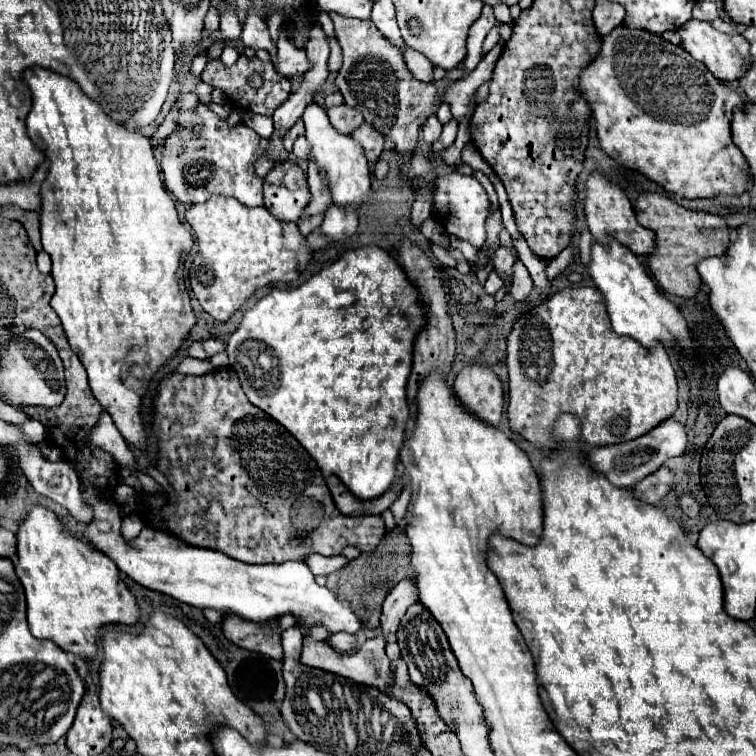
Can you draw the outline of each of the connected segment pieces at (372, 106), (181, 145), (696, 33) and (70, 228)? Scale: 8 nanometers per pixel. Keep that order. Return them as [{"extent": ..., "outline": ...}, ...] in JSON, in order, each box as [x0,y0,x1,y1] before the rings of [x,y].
[{"extent":[329,13,441,157],"outline":[[[329,13],[329,17],[335,23],[335,35],[343,47],[343,67],[337,73],[335,83],[345,97],[345,105],[357,109],[365,123],[391,139],[401,157],[411,157],[417,151],[419,127],[429,115],[435,115],[441,105],[435,85],[413,77],[405,65],[403,53],[379,33],[373,21],[359,21],[337,13]]]},{"extent":[161,103,265,207],"outline":[[[203,103],[193,111],[199,117],[199,129],[177,127],[165,139],[161,149],[161,169],[167,191],[185,205],[205,203],[209,195],[233,195],[249,207],[263,205],[265,179],[255,173],[255,159],[261,151],[263,139],[243,123],[231,127]]]},{"extent":[679,19,749,81],"outline":[[[691,19],[685,25],[679,27],[679,35],[681,35],[681,45],[683,49],[689,51],[689,55],[701,63],[705,63],[705,67],[717,77],[717,79],[727,79],[727,81],[735,81],[739,79],[745,69],[747,69],[747,55],[749,55],[749,43],[739,35],[739,33],[719,33],[709,21],[699,21],[699,19]]]},{"extent":[23,67,195,449],"outline":[[[29,67],[23,71],[23,81],[31,91],[31,111],[25,119],[27,125],[27,135],[29,139],[43,151],[43,155],[49,159],[49,169],[47,169],[47,177],[41,183],[41,243],[43,243],[43,251],[49,253],[49,257],[53,259],[53,269],[51,269],[51,277],[55,281],[55,295],[51,299],[51,307],[53,311],[59,315],[65,335],[69,339],[71,349],[77,353],[77,357],[81,359],[87,375],[89,375],[89,387],[93,391],[93,395],[97,397],[97,401],[101,403],[101,407],[111,415],[113,423],[117,425],[119,433],[133,443],[139,449],[145,449],[145,431],[141,425],[141,417],[139,417],[139,407],[141,407],[141,397],[147,389],[147,383],[151,381],[153,373],[179,349],[179,345],[183,343],[183,339],[189,335],[191,327],[195,325],[195,315],[189,303],[189,295],[185,291],[184,284],[184,266],[182,262],[183,253],[189,251],[193,247],[193,237],[191,233],[183,227],[183,223],[179,221],[177,209],[173,199],[167,195],[163,181],[161,181],[161,171],[155,159],[155,149],[149,141],[149,137],[145,137],[141,131],[129,129],[123,123],[113,121],[109,115],[105,115],[105,111],[101,111],[99,103],[93,103],[91,97],[87,97],[79,83],[75,79],[69,79],[69,75],[61,75],[55,71],[49,71],[45,67]]]}]

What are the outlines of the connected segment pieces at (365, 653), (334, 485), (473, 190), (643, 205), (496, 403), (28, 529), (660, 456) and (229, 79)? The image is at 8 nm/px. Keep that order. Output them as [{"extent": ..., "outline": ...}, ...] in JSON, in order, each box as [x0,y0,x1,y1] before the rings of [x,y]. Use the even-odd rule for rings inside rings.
[{"extent":[301,635,393,693],"outline":[[[377,635],[373,639],[367,639],[357,651],[353,653],[339,653],[337,649],[329,647],[325,641],[311,641],[305,639],[303,643],[303,651],[301,651],[301,663],[309,665],[309,667],[317,667],[329,673],[337,673],[341,677],[349,677],[355,683],[367,685],[367,687],[375,687],[381,693],[387,693],[393,685],[393,669],[391,669],[391,661],[385,655],[385,635]]]},{"extent":[327,477,401,517],"outline":[[[327,477],[327,487],[331,491],[331,497],[335,501],[335,507],[343,513],[343,515],[349,515],[349,517],[355,517],[355,515],[379,515],[383,513],[385,509],[389,509],[389,505],[397,499],[399,491],[401,491],[401,485],[393,485],[385,495],[373,499],[373,501],[359,501],[357,497],[353,497],[347,487],[337,479],[337,477]]]},{"extent":[435,171,489,249],"outline":[[[441,171],[435,179],[435,219],[443,223],[447,233],[453,233],[465,241],[469,241],[473,247],[481,249],[487,241],[485,221],[489,217],[489,197],[481,183],[473,175],[461,175],[453,171]]]},{"extent":[635,191,729,297],"outline":[[[641,191],[635,199],[637,221],[655,233],[655,249],[645,257],[647,267],[659,287],[679,297],[693,297],[699,291],[701,279],[697,275],[697,261],[709,255],[721,255],[729,243],[729,225],[721,215],[707,211],[691,211],[659,193]]]},{"extent":[453,365,503,425],"outline":[[[465,365],[453,383],[461,403],[491,425],[499,425],[503,411],[503,385],[487,365]]]},{"extent":[15,503,139,659],"outline":[[[35,503],[17,531],[15,573],[27,597],[27,621],[37,639],[51,639],[63,651],[91,659],[97,651],[97,629],[105,623],[131,625],[139,621],[135,597],[127,589],[117,565],[89,545],[87,539],[75,537],[65,523],[41,503]]]},{"extent":[589,417,687,487],"outline":[[[669,417],[663,423],[659,423],[655,429],[649,433],[627,441],[627,443],[617,443],[617,445],[607,445],[607,447],[589,447],[589,461],[597,471],[607,475],[607,479],[617,485],[617,487],[633,487],[639,483],[643,477],[651,475],[657,471],[669,457],[683,455],[687,447],[687,431],[685,425],[679,423],[677,419]]]},{"extent":[201,55,291,115],"outline":[[[241,55],[241,57],[237,59],[237,63],[231,65],[231,67],[227,67],[227,69],[221,65],[221,61],[211,61],[211,63],[207,63],[201,79],[203,79],[205,83],[213,85],[213,87],[219,87],[219,89],[229,97],[229,101],[233,101],[235,105],[243,105],[245,109],[249,109],[249,111],[253,111],[253,113],[261,113],[261,115],[273,115],[273,111],[275,111],[275,109],[289,97],[289,93],[291,93],[291,83],[289,83],[289,79],[285,79],[283,75],[279,75],[279,73],[273,69],[271,63],[263,63],[263,61],[259,61],[259,59],[247,59],[245,55]],[[257,71],[261,71],[261,77],[263,77],[263,85],[261,85],[259,89],[255,89],[255,87],[249,83],[249,77],[251,77],[253,73],[257,73]]]}]

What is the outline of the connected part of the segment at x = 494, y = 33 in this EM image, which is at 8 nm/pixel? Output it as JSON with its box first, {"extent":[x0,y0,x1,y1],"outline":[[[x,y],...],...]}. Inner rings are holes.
{"extent":[483,21,503,55],"outline":[[[497,21],[495,27],[489,31],[489,35],[485,37],[485,43],[483,43],[483,55],[485,55],[487,51],[491,51],[491,49],[501,41],[501,37],[499,37],[499,29],[501,29],[501,27],[503,27],[503,23]]]}

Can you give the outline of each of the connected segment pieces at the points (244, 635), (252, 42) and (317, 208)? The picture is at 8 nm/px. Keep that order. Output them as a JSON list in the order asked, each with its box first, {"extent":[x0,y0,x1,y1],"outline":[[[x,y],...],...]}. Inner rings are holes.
[{"extent":[223,615,283,661],"outline":[[[225,615],[223,635],[241,649],[269,655],[271,659],[281,661],[283,649],[279,643],[279,631],[275,629],[275,623],[277,619],[269,623],[249,623],[249,621],[237,619],[237,615]]]},{"extent":[239,13,277,59],"outline":[[[249,13],[247,15],[245,25],[243,25],[243,33],[239,37],[239,43],[241,43],[241,47],[251,47],[255,51],[267,49],[271,53],[271,59],[275,59],[275,49],[277,47],[271,43],[267,25],[257,13]]]},{"extent":[301,161,331,219],"outline":[[[309,161],[307,183],[309,183],[309,189],[311,189],[313,197],[311,197],[309,205],[305,207],[301,219],[325,213],[329,209],[329,205],[331,205],[331,195],[329,195],[329,189],[327,189],[327,183],[323,183],[323,175],[319,173],[319,169],[317,169],[317,165],[313,161]]]}]

